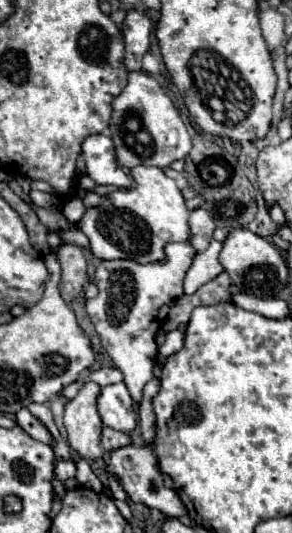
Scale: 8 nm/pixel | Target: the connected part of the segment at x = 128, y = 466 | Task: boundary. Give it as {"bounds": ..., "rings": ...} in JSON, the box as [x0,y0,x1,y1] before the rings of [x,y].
{"bounds":[102,445,184,517],"rings":[[[126,445],[110,451],[110,459],[102,465],[102,473],[108,477],[116,477],[130,501],[142,503],[146,507],[176,507],[176,517],[184,517],[184,505],[180,497],[172,489],[164,487],[164,479],[158,469],[158,457],[152,445]]]}

